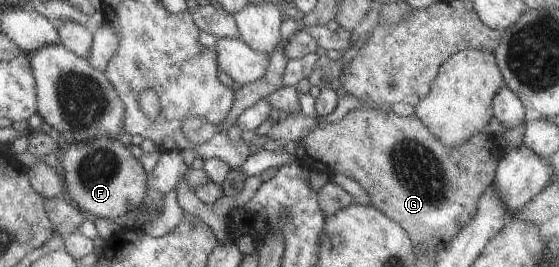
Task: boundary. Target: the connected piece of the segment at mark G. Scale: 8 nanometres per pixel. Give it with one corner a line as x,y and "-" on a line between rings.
369,107
367,109
352,109
349,110
342,118
339,118
339,120
329,123
320,122
317,124
312,131
309,131
301,140
298,140
295,157
297,158
297,164
307,170
322,173
341,173
348,176
351,180
360,184
361,188
363,188
365,192
368,192
371,206
380,210
385,214
385,216
388,216
393,220
393,222
401,225
401,228
405,231
405,234
409,237
413,246
419,244
421,241
425,241
426,243
431,244
431,246
434,246
434,249
438,251
441,250
449,240
451,240
457,232
461,230
461,227
464,227
465,224
473,218
481,193
492,184
494,170
501,157
501,153
502,146
492,137
483,132
479,132
472,137
469,137
459,146
448,147
441,144
441,141
437,140
437,137
433,136
433,133
430,133
428,128
425,128
425,125
421,124
421,121
417,117
414,117
413,115
402,117
393,113
393,111
389,109

